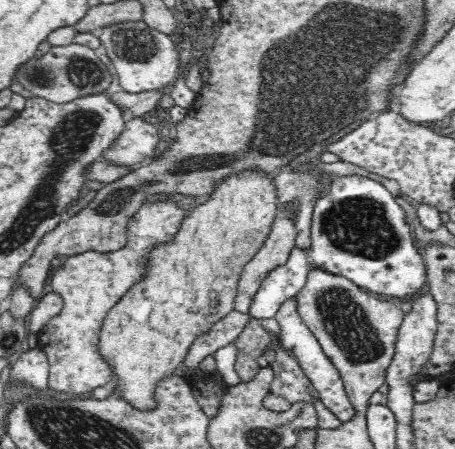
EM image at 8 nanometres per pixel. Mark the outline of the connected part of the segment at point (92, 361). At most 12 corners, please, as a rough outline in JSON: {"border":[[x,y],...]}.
{"border":[[142,203],[126,246],[70,256],[50,287],[61,311],[38,333],[50,389],[84,395],[114,377],[103,319],[186,212]]}

